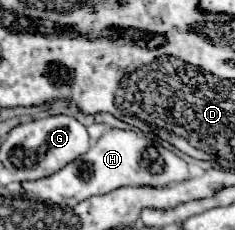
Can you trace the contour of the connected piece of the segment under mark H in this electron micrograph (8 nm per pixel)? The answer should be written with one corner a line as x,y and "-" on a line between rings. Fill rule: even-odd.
111,129
85,155
71,161
57,173
37,179
37,181
25,181
21,185
27,193
33,193
37,199
59,205
63,201
83,201
93,195
105,195
125,185
163,187
169,183
185,181
185,179
189,179
187,163
181,157
177,157
173,151
159,145
151,135
145,135
133,129
129,131

